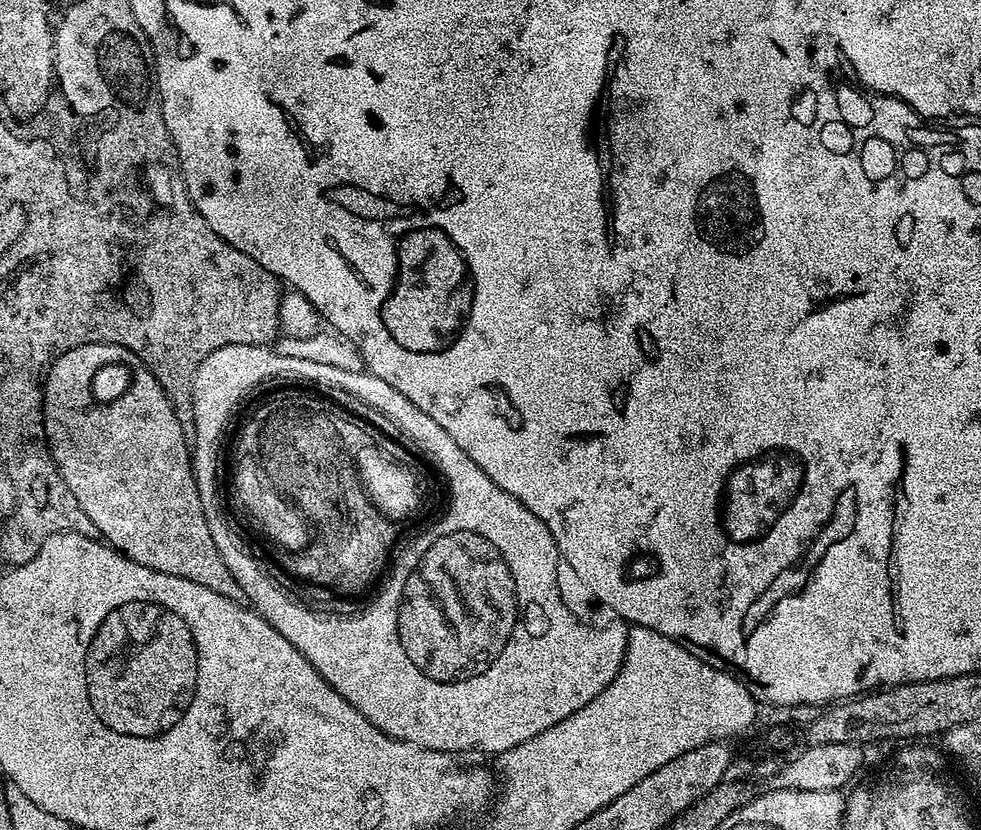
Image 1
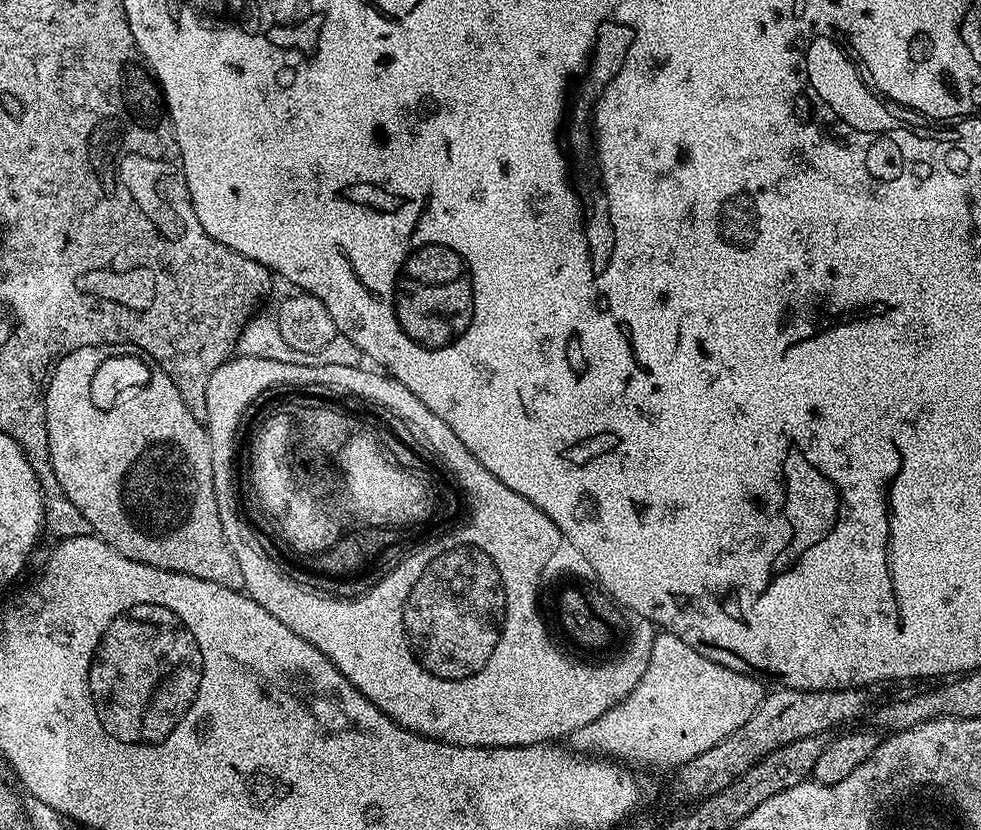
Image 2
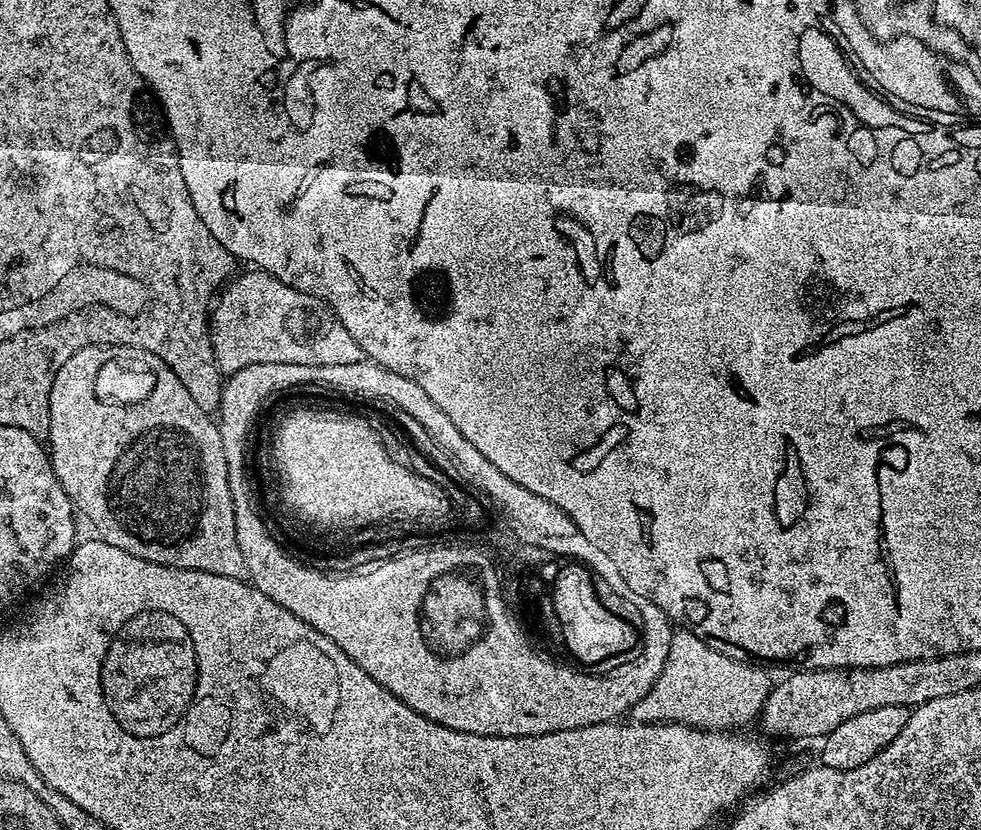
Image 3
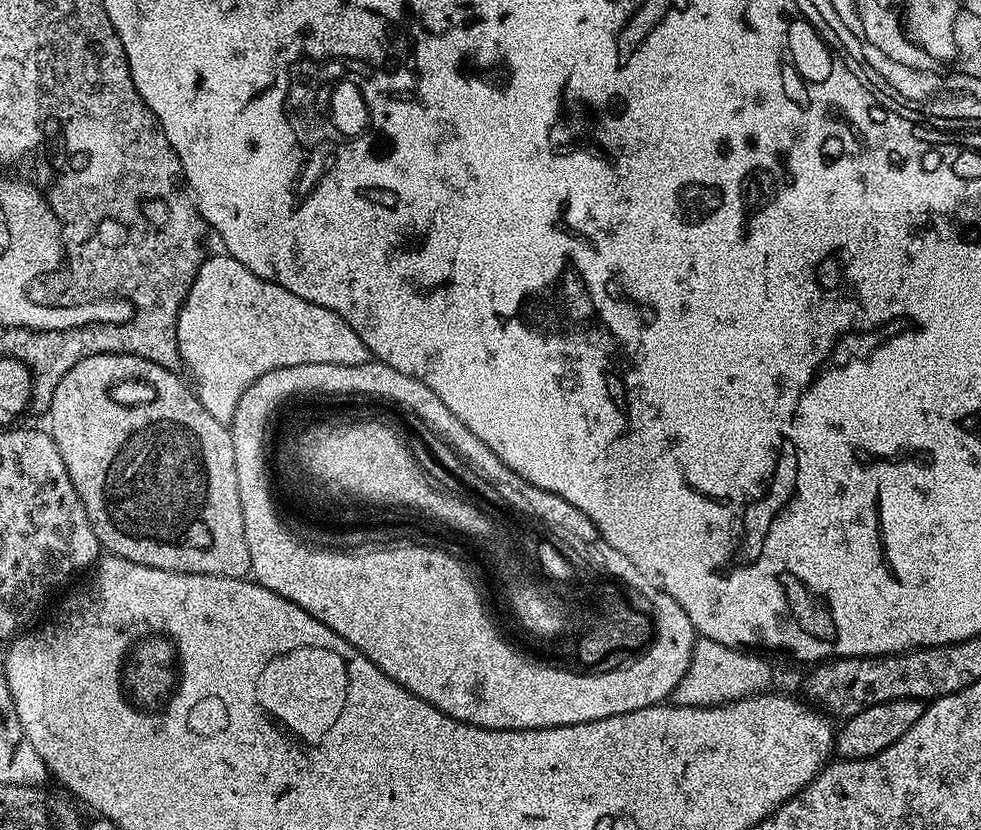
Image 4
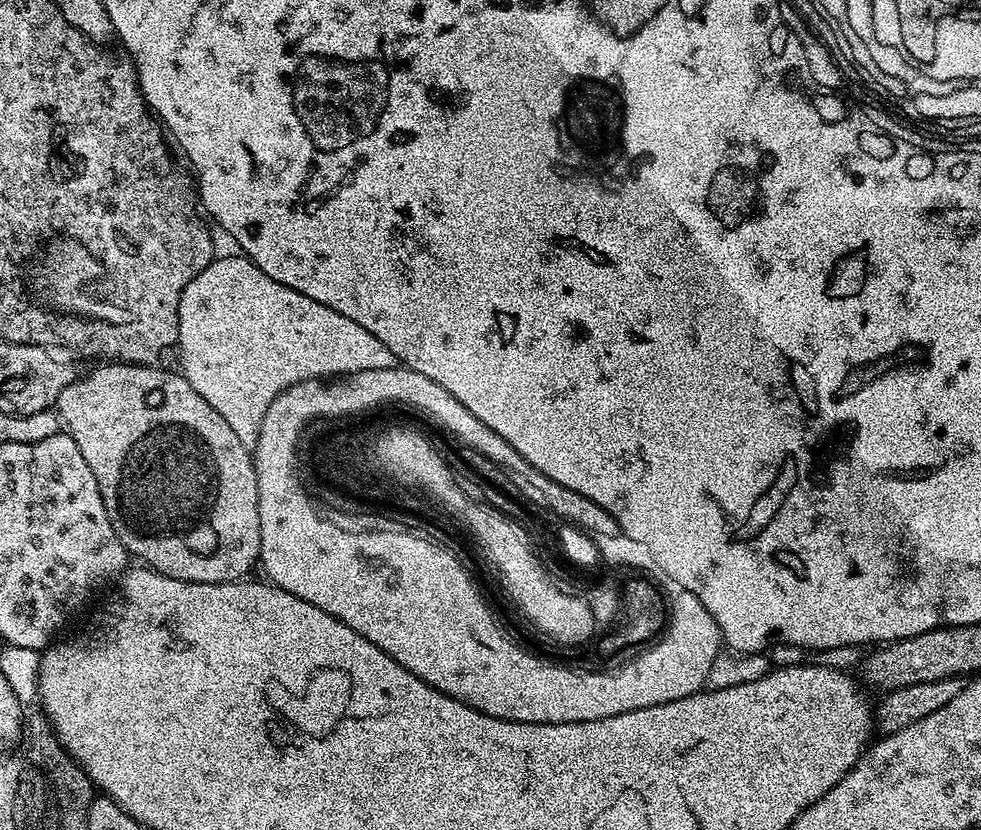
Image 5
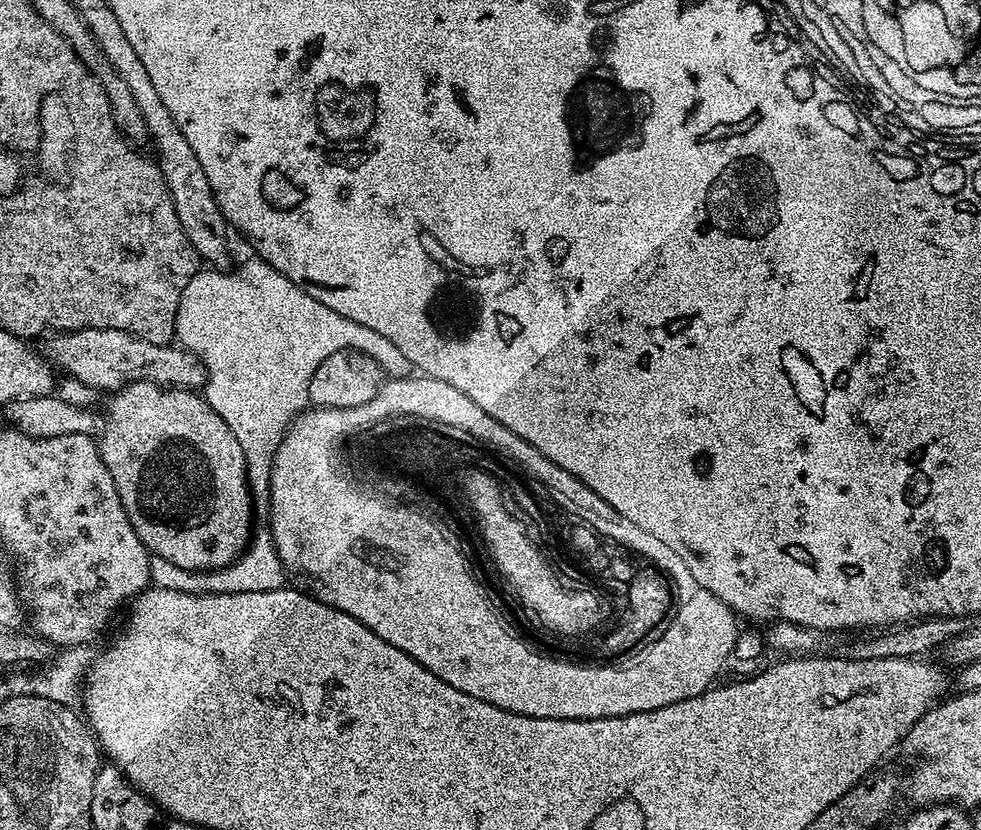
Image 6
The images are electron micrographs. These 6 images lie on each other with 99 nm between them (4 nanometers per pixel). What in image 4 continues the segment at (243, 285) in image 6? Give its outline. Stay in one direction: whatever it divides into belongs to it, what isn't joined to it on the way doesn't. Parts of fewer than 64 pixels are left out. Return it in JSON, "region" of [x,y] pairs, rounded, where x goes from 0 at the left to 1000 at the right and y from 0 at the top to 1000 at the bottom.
{"region":[[[213,307],[205,320],[200,339],[192,351],[192,358],[183,375],[179,389],[179,416],[183,422],[183,434],[192,442],[194,452],[200,457],[200,478],[222,504],[222,508],[235,512],[241,505],[241,486],[253,473],[254,467],[272,448],[287,446],[292,441],[308,441],[316,436],[336,436],[345,441],[365,441],[377,433],[373,412],[365,405],[352,386],[332,369],[303,365],[303,371],[291,376],[276,376],[273,372],[273,351],[279,347],[278,339],[269,337],[256,328],[238,308]]]}

